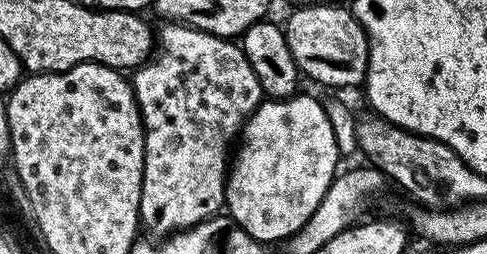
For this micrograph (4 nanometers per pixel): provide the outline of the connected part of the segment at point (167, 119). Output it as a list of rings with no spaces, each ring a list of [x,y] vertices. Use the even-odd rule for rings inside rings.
[[[163,22],[160,25],[157,51],[146,64],[134,69],[130,81],[143,116],[145,134],[139,223],[146,231],[147,228],[151,231],[148,233],[166,238],[172,232],[182,232],[184,228],[200,224],[224,207],[233,141],[242,133],[247,119],[259,109],[265,93],[261,82],[257,82],[257,74],[253,74],[253,66],[249,66],[249,58],[234,39],[214,36],[187,24]]]

